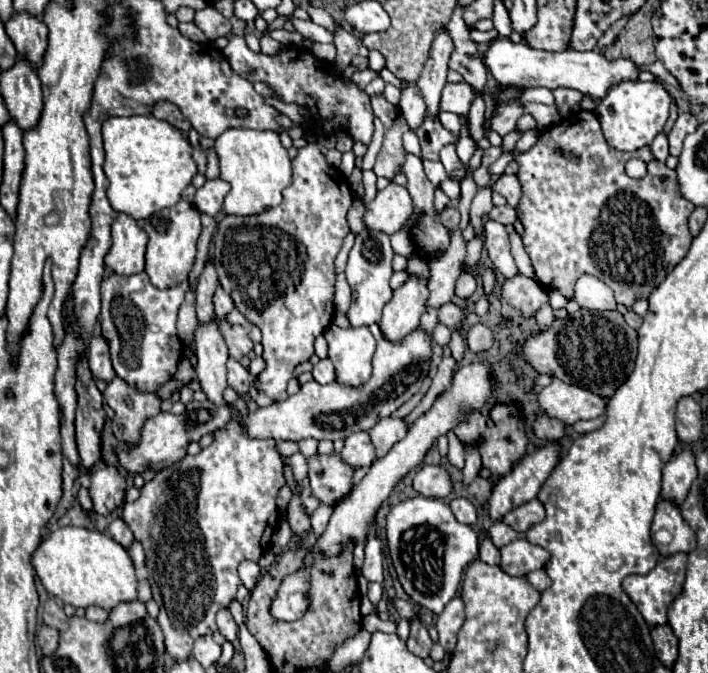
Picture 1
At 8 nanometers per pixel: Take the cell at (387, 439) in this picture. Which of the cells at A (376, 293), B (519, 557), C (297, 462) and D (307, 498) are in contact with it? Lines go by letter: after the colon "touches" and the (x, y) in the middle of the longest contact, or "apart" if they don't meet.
A: apart
B: apart
C: apart
D: apart

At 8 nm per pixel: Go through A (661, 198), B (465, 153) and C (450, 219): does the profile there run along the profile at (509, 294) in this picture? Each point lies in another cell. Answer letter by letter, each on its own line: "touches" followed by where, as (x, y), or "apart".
A: touches (542, 285)
B: apart
C: apart

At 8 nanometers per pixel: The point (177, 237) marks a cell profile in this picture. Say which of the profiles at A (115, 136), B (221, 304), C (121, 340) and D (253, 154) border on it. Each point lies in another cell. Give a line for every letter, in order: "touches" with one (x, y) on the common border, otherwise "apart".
A: touches (163, 208)
B: apart
C: touches (156, 285)
D: apart

